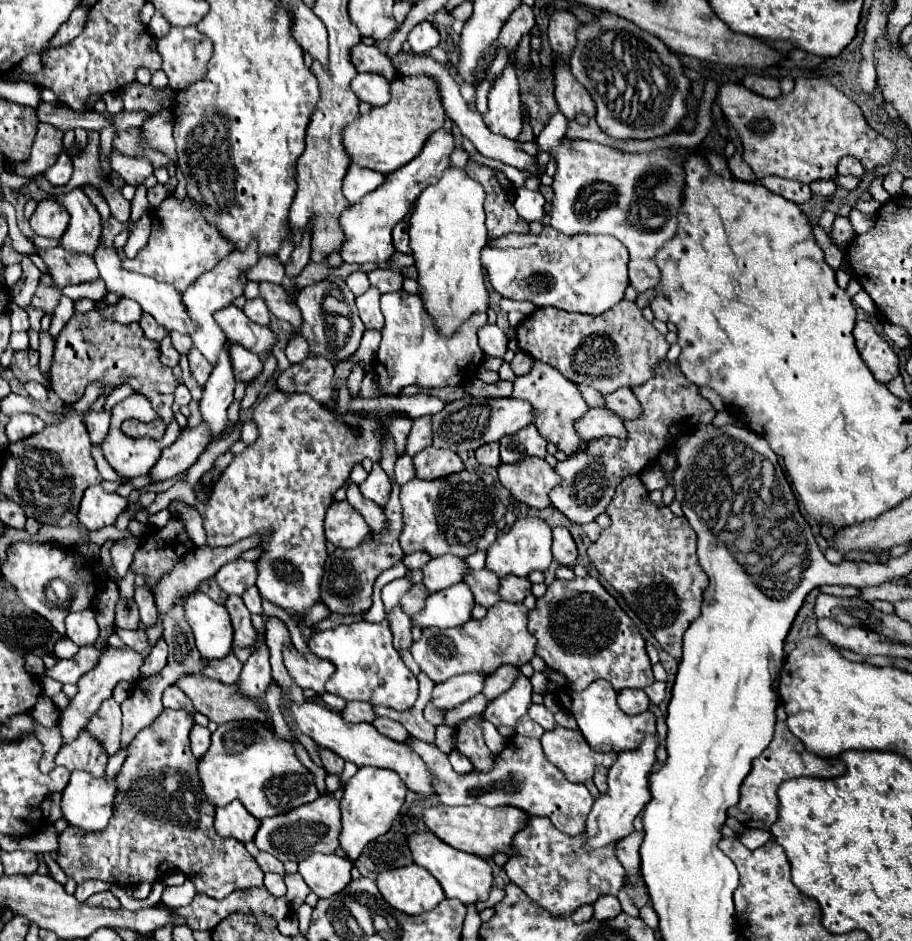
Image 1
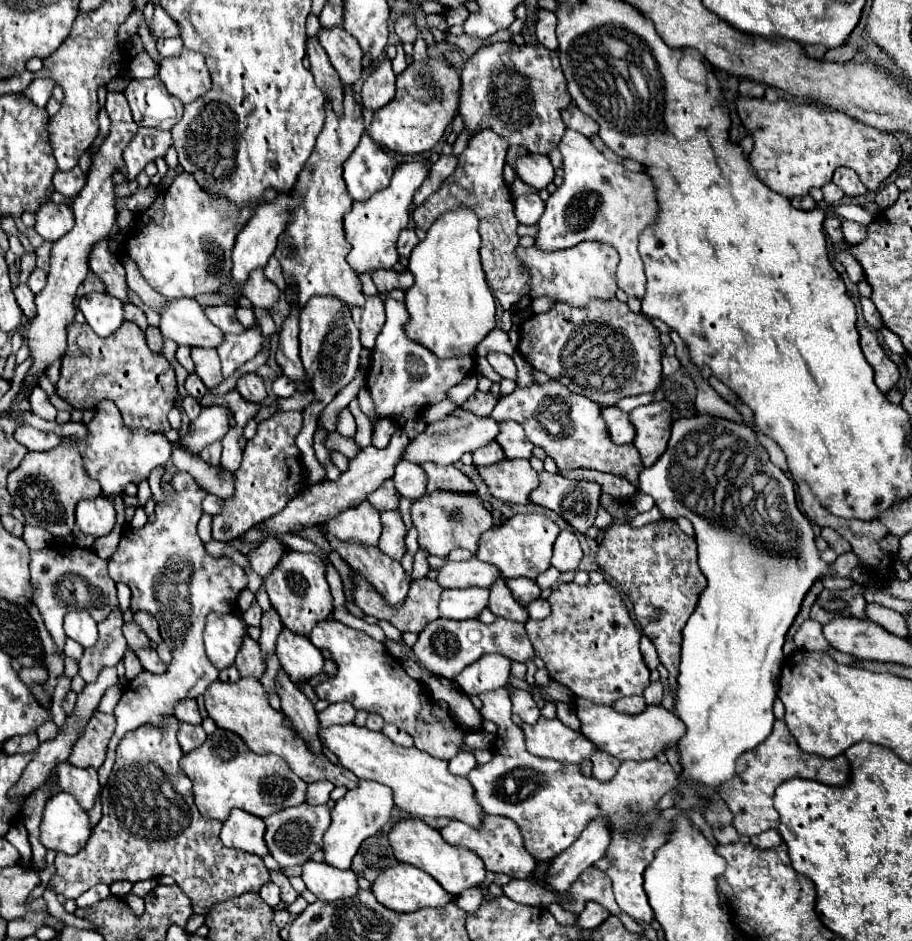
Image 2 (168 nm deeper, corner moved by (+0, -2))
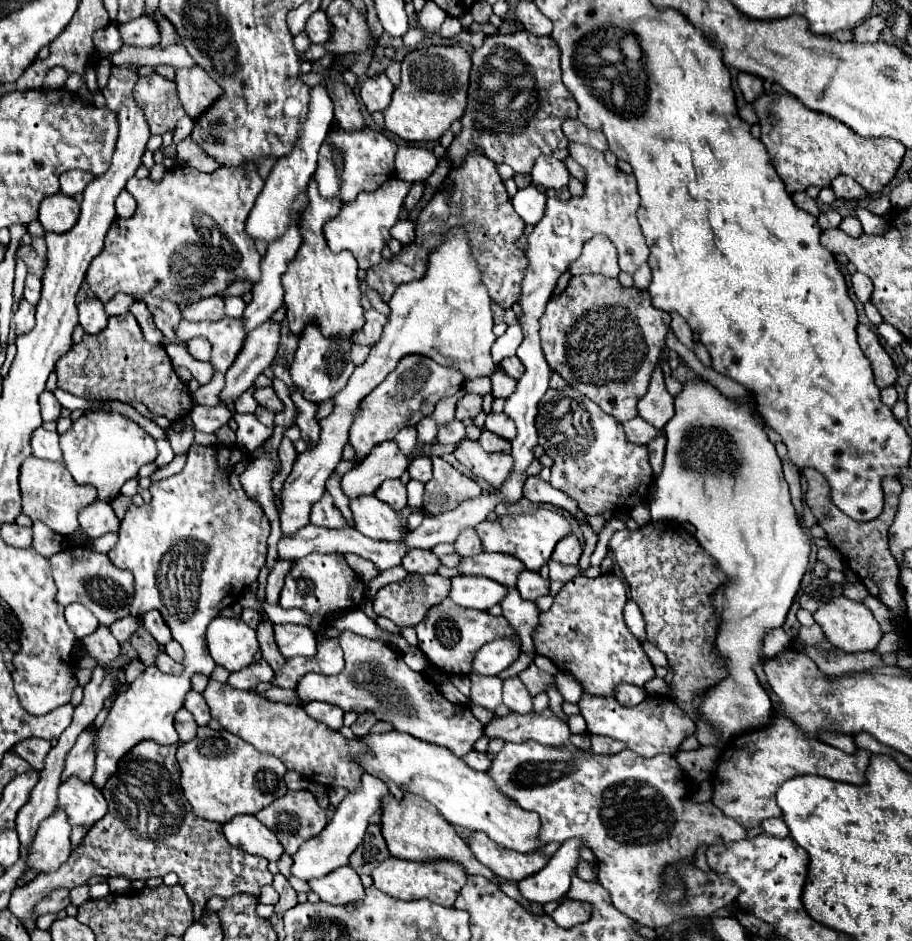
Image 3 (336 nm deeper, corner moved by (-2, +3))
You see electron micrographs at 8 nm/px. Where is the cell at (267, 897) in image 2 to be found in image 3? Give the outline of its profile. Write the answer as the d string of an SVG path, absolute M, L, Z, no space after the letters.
M263 886L261 888L261 894L259 894L261 904L277 904L277 900L279 900L279 894L273 886Z

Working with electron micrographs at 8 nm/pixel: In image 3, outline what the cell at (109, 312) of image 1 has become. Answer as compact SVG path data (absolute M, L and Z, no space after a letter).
M87 298L79 306L79 324L87 334L99 334L107 328L109 314L105 312L105 304L99 298Z

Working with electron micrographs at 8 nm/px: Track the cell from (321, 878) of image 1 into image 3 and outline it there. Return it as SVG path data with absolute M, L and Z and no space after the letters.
M351 866L337 868L323 878L309 880L309 886L323 902L329 904L349 904L365 896L363 884Z

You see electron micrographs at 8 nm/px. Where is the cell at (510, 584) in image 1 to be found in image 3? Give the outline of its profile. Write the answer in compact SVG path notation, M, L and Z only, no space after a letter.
M523 570L523 572L519 574L519 580L517 580L517 590L519 590L519 594L521 594L523 600L535 602L539 596L549 594L549 582L543 580L543 578L539 576L539 572Z

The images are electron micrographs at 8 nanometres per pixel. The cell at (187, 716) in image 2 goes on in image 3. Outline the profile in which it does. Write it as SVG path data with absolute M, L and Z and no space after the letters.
M189 692L189 696L185 698L185 708L193 714L193 718L199 726L205 726L211 720L209 706L207 706L205 698L199 692Z

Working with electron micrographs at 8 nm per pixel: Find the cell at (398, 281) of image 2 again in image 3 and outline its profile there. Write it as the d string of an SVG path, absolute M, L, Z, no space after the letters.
M475 148L465 156L461 166L451 168L443 188L445 190L437 192L433 200L423 208L417 222L419 234L415 242L403 246L403 250L393 256L393 260L381 260L381 264L369 268L367 286L375 288L385 300L389 300L401 282L411 282L425 274L427 254L429 250L437 248L437 242L441 242L443 234L453 226L463 226L467 228L469 240L473 244L473 254L483 272L483 282L489 288L493 302L505 310L511 308L521 298L521 282L529 266L525 252L515 244L523 234L525 224L513 210L511 198L495 168L495 162L489 160L481 148Z

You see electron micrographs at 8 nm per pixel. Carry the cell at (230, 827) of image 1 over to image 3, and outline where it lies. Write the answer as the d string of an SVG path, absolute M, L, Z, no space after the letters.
M239 814L231 818L227 824L223 824L223 832L229 844L245 850L247 854L263 856L269 862L279 860L283 854L281 842L253 814Z

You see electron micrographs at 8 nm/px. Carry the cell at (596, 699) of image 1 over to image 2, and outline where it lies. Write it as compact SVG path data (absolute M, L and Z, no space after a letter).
M575 699L577 715L581 719L581 733L601 751L617 757L619 761L633 759L645 761L653 759L669 747L677 747L679 739L685 735L685 723L671 711L661 705L647 705L647 709L639 715L623 715L613 707L595 705L587 699Z

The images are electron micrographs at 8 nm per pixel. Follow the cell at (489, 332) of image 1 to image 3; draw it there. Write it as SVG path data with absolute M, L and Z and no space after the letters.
M517 356L503 358L503 360L501 360L501 368L505 370L505 374L509 374L509 376L515 378L515 380L519 380L521 374L523 374L523 370L525 370L525 368L519 364L519 358L517 358Z

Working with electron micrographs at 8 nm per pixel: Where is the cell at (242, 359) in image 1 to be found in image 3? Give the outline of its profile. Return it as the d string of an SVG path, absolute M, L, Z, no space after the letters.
M255 388L253 398L255 398L261 406L269 408L271 412L279 412L279 410L283 410L283 404L281 404L281 400L277 398L277 394L275 394L273 388Z

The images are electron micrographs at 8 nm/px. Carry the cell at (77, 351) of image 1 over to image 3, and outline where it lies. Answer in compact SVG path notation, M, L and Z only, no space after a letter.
M131 312L111 316L107 328L97 336L85 334L85 338L79 344L73 344L73 348L57 362L55 372L61 390L85 400L113 398L125 404L139 400L157 416L169 416L171 420L183 420L189 414L191 398L187 384L175 376L165 348L153 346L143 338Z

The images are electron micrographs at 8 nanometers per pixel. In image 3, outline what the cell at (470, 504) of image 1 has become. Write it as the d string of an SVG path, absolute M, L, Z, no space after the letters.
M465 528L465 530L461 530L459 536L457 536L457 540L453 542L453 546L455 546L457 554L461 554L461 556L473 556L473 554L483 552L481 540L479 540L475 528Z

